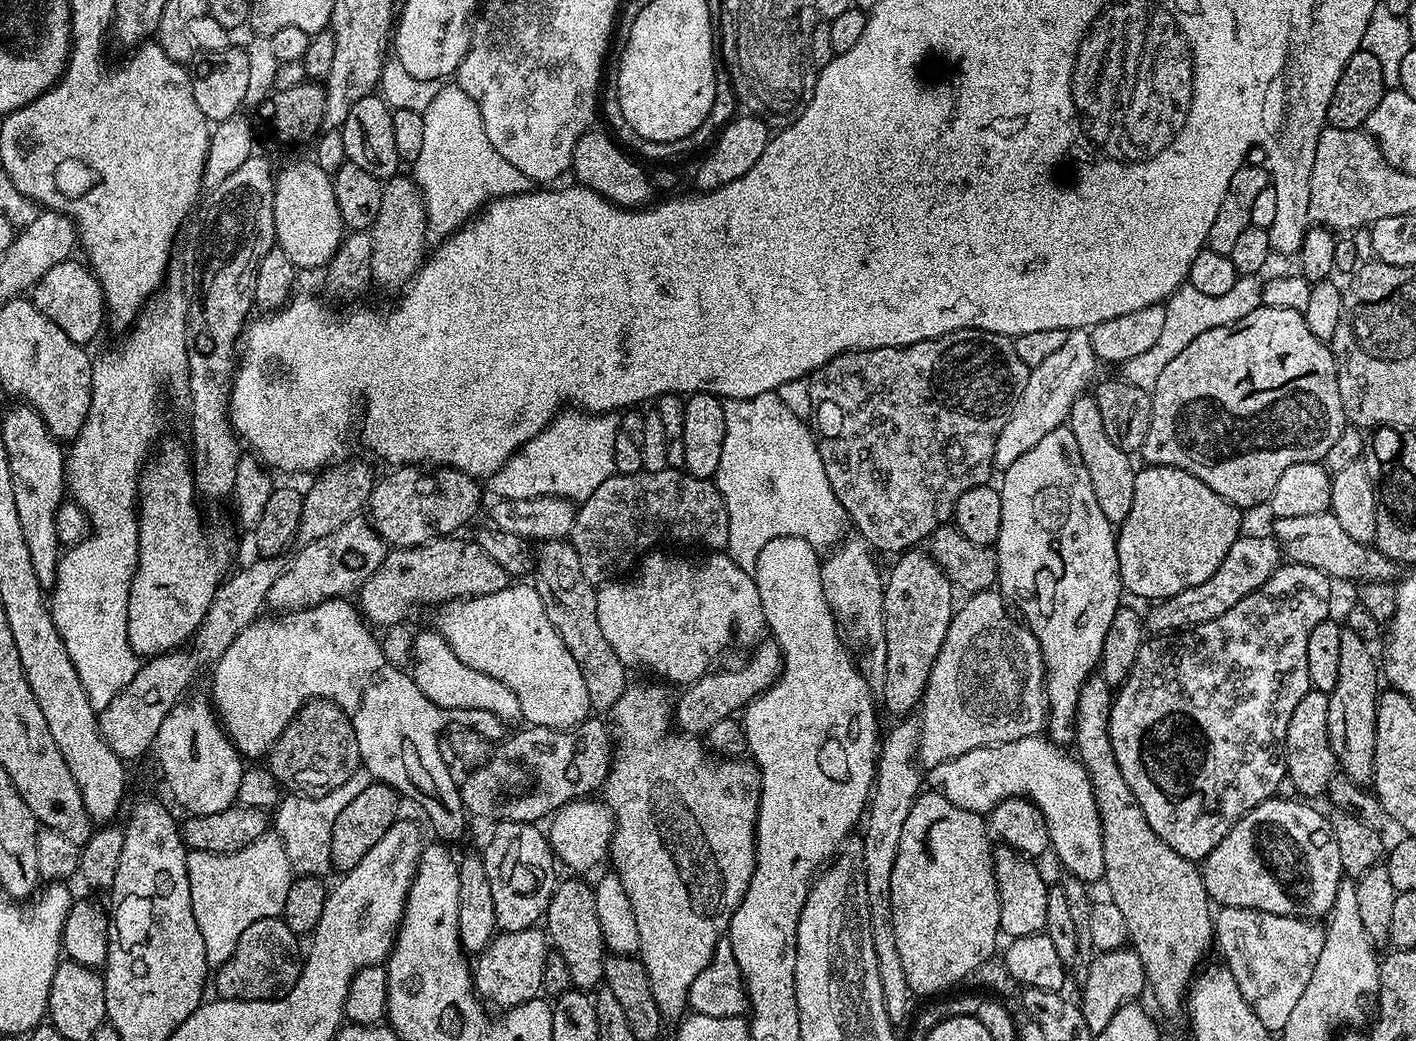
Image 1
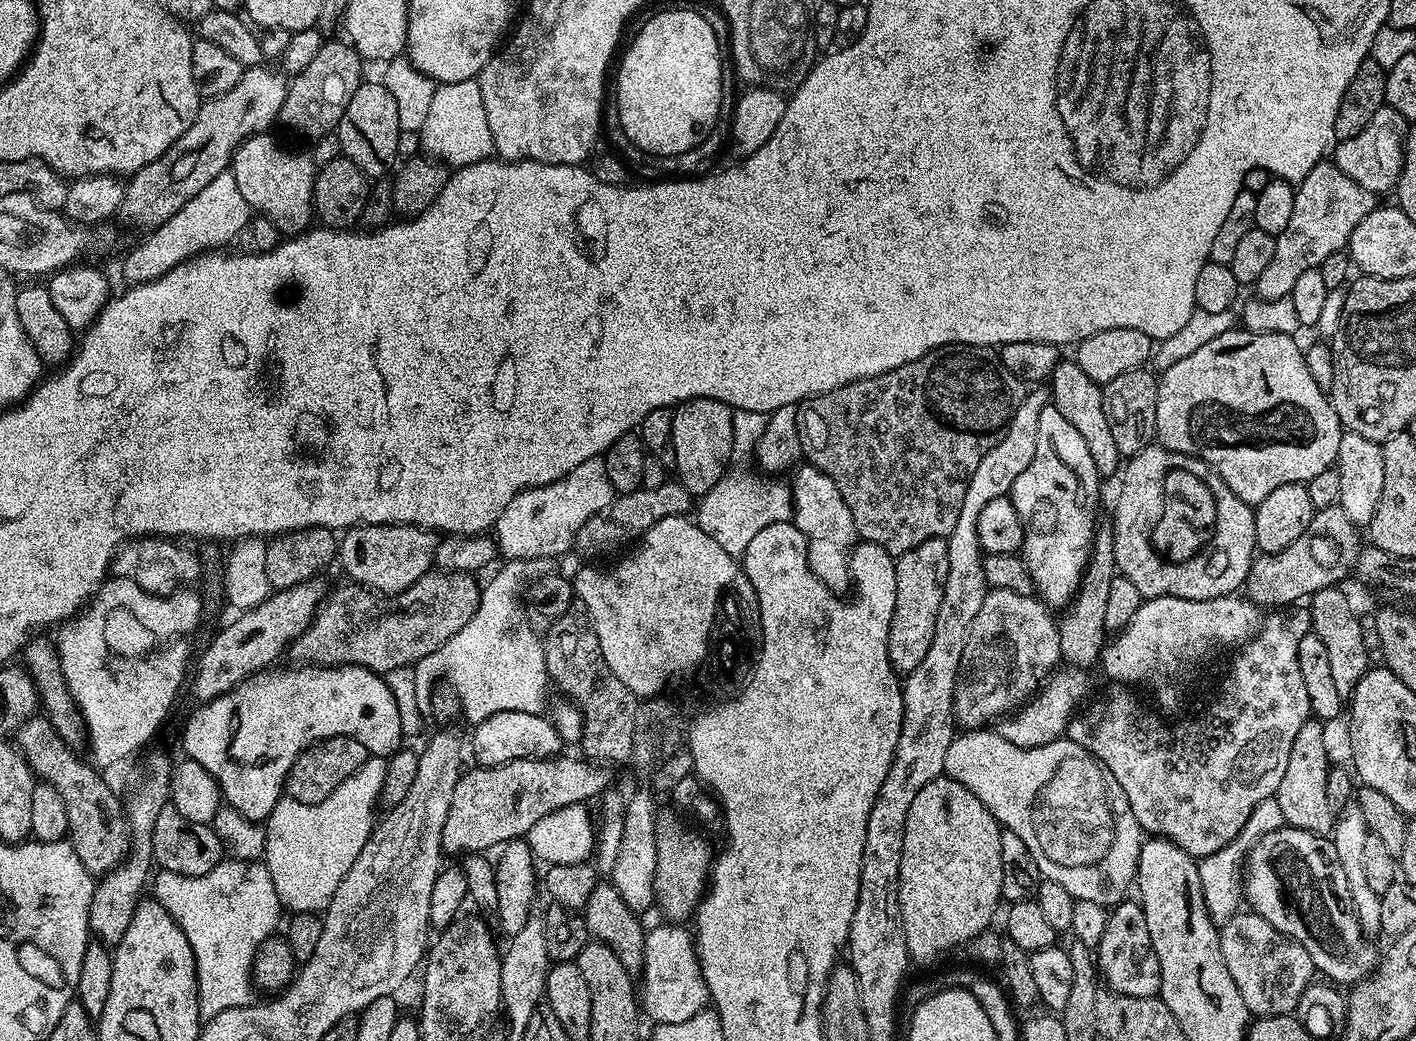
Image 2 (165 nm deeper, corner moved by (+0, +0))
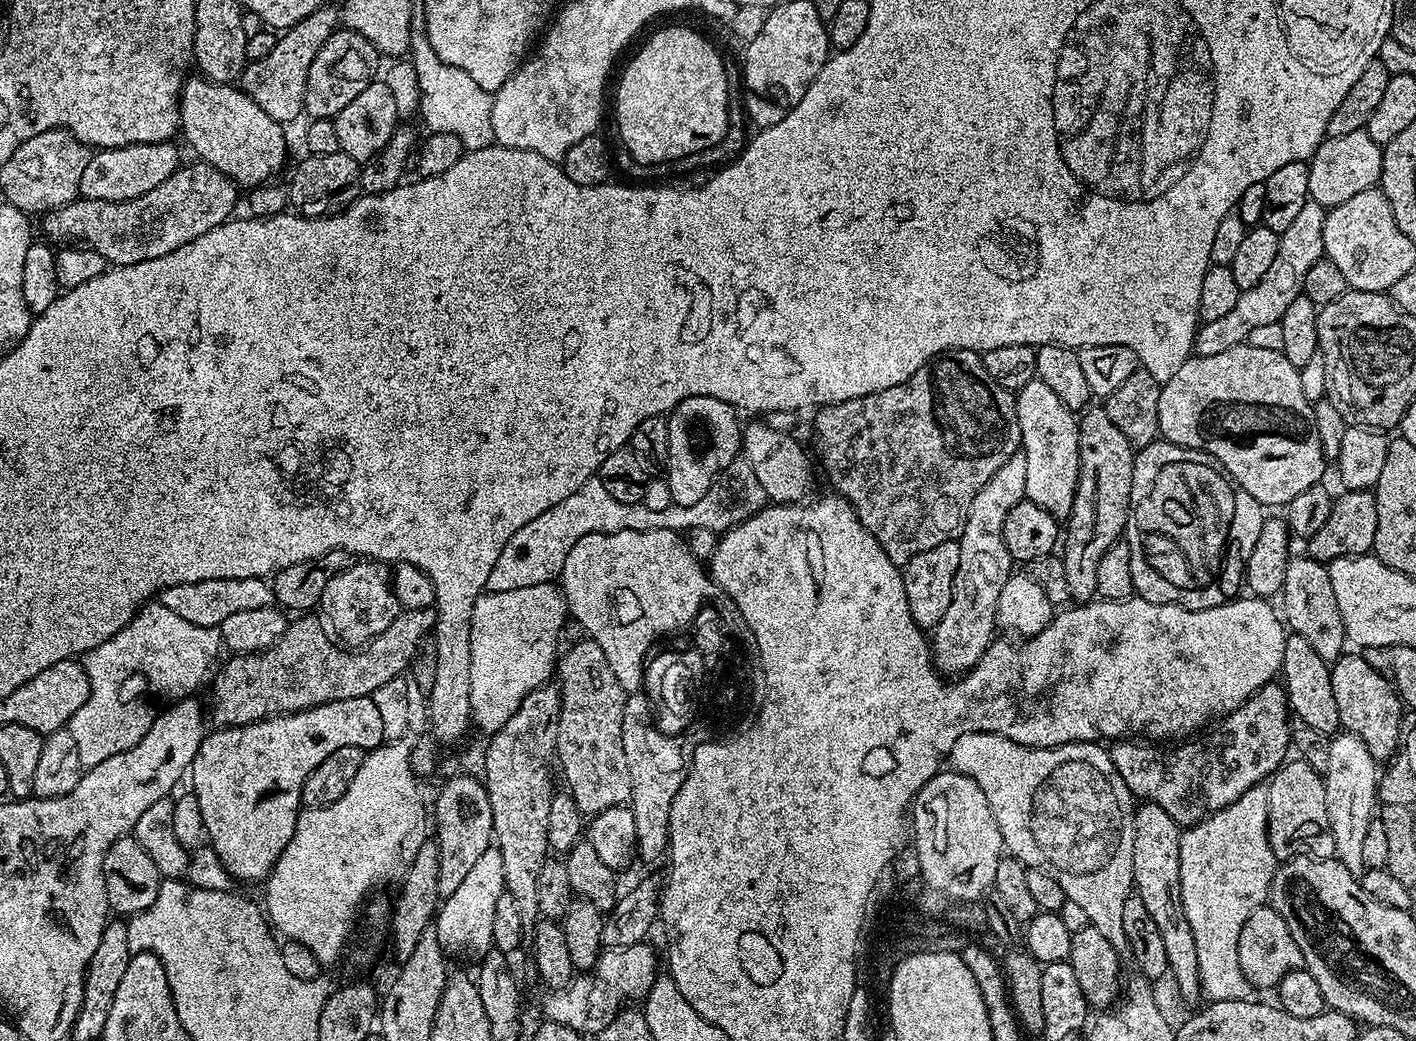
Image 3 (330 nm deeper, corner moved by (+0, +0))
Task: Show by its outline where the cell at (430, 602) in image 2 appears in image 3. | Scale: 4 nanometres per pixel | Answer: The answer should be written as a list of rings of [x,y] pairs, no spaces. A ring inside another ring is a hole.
[[[432,608],[404,610],[389,628],[382,630],[382,634],[374,637],[369,644],[349,650],[337,643],[326,631],[325,625],[317,620],[312,614],[301,615],[289,623],[288,629],[284,631],[282,638],[278,638],[278,642],[274,642],[263,652],[253,652],[245,656],[236,654],[228,658],[232,660],[226,661],[224,669],[220,673],[217,671],[210,680],[211,723],[213,720],[213,725],[233,728],[243,724],[253,724],[259,720],[268,720],[272,716],[285,716],[287,712],[301,712],[335,700],[371,696],[374,690],[378,690],[378,686],[386,686],[386,682],[390,682],[395,676],[404,676],[409,671],[413,658],[425,643],[424,635],[427,632],[429,635],[436,627],[436,613]]]

